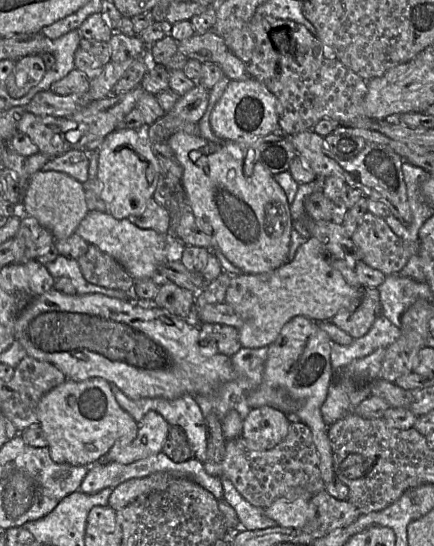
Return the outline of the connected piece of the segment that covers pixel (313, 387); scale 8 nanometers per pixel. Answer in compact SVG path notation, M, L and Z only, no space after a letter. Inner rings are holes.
M305 316L292 318L282 327L276 340L268 346L262 382L247 396L248 405L252 409L261 406L278 407L282 405L282 396L291 396L300 402L300 408L289 417L310 428L319 454L319 469L325 488L334 477L332 449L328 438L329 426L325 424L321 414L321 406L327 397L334 374L330 361L332 342L318 322Z

